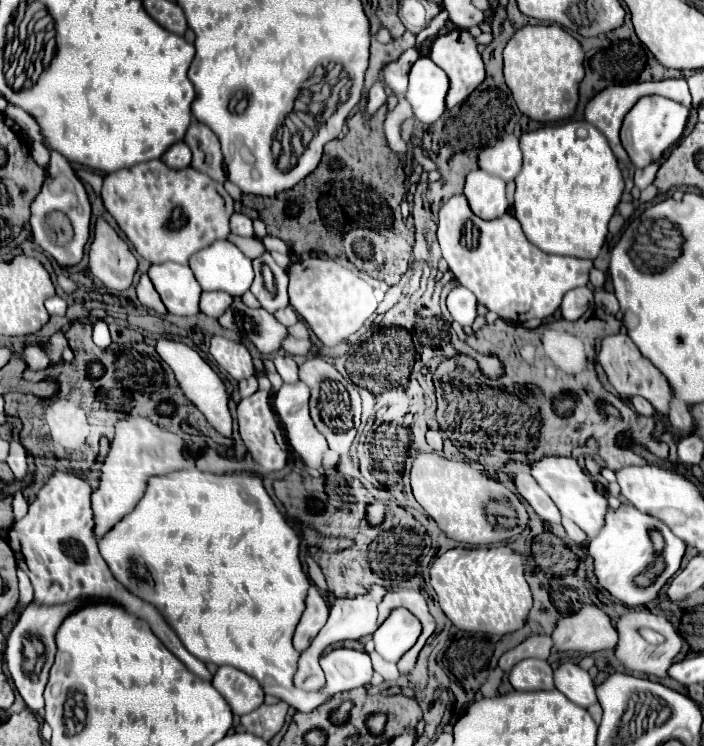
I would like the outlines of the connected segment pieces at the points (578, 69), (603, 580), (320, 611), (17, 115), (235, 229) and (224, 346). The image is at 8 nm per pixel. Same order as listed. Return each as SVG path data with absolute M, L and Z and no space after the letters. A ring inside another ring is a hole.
M524 26L504 48L504 76L522 114L538 122L572 118L578 106L578 88L584 80L584 50L562 26Z
M613 496L608 497L608 504L613 510L608 510L604 528L602 528L600 534L598 534L596 538L592 538L590 544L588 544L588 554L594 558L596 578L598 578L598 582L600 582L614 598L618 598L622 604L632 606L632 608L634 608L634 606L648 604L648 602L652 602L652 600L658 596L660 588L668 582L668 578L680 568L682 558L684 558L684 552L686 552L686 544L684 544L680 538L676 538L676 534L674 534L672 530L668 530L668 528L664 526L664 522L660 522L660 520L656 520L654 516L648 516L648 514L644 514L644 512L638 512L632 504L622 504L622 506L620 506L621 502ZM650 528L660 530L662 536L664 536L666 546L664 546L664 550L662 550L662 560L666 562L666 568L664 568L664 572L660 574L658 582L654 582L654 584L648 586L648 588L640 588L640 586L634 584L634 578L636 578L638 574L642 574L642 572L658 558L658 554L656 554L656 550L654 550L654 546L652 546L652 542L650 542L650 536L648 536L648 530L650 530Z
M310 586L306 598L306 610L294 634L294 648L298 652L304 652L316 638L316 634L322 630L326 620L328 620L328 602L322 598L316 586Z
M8 104L6 110L4 110L4 114L6 114L8 118L12 118L12 120L14 120L14 122L16 122L16 124L18 124L26 134L28 134L30 140L40 142L40 144L46 146L46 138L42 136L38 122L36 122L28 112L24 112L22 108L18 108L18 106L14 106L14 104Z
M238 212L232 214L230 228L232 228L232 234L254 237L253 221L244 214L238 214Z
M214 336L210 344L210 354L234 380L254 376L254 364L248 348L242 342L228 340L224 336Z

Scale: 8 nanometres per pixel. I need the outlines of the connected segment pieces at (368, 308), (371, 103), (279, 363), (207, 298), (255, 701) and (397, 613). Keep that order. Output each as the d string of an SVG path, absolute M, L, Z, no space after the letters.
M302 256L290 264L288 276L292 308L308 322L324 346L336 346L358 332L378 306L372 284L360 274L336 264L334 260Z
M376 82L376 84L370 88L370 94L368 94L368 114L374 116L374 114L378 112L378 108L380 108L382 104L386 104L386 100L388 100L388 96L386 96L386 92L384 92L382 82Z
M276 356L274 364L284 382L298 382L298 366L290 356Z
M202 292L202 298L200 298L200 310L206 314L206 316L212 316L212 318L220 318L232 304L232 296L228 296L226 292Z
M220 666L212 684L226 698L236 716L248 714L264 702L264 692L258 680L234 666Z
M394 608L390 616L374 632L376 652L388 660L398 662L418 640L422 624L406 608Z

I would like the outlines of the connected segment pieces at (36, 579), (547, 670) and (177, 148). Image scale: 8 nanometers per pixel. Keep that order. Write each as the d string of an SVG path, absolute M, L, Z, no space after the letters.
M56 472L44 488L38 492L36 500L30 504L28 514L14 522L8 532L8 544L16 554L18 566L28 574L34 586L34 602L38 604L64 604L78 596L102 596L104 600L114 600L122 604L128 612L144 618L152 632L162 640L162 644L180 658L190 672L200 676L202 680L212 680L212 674L208 672L206 664L200 662L196 656L192 656L174 630L166 624L162 614L148 602L132 596L124 590L122 584L118 584L108 570L104 558L98 552L96 540L94 540L94 520L92 520L92 508L90 508L90 492L92 488L78 476L70 472Z
M522 660L512 668L510 684L514 686L514 690L552 690L552 668L546 660Z
M178 142L174 144L164 156L162 156L162 162L168 164L170 168L174 170L182 170L182 168L188 168L190 162L192 162L192 152L188 152L188 146L184 142Z

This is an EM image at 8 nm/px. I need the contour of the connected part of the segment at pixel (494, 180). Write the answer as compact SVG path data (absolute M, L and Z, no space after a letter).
M474 170L466 176L464 194L472 212L480 218L492 220L508 212L506 182L484 170Z

